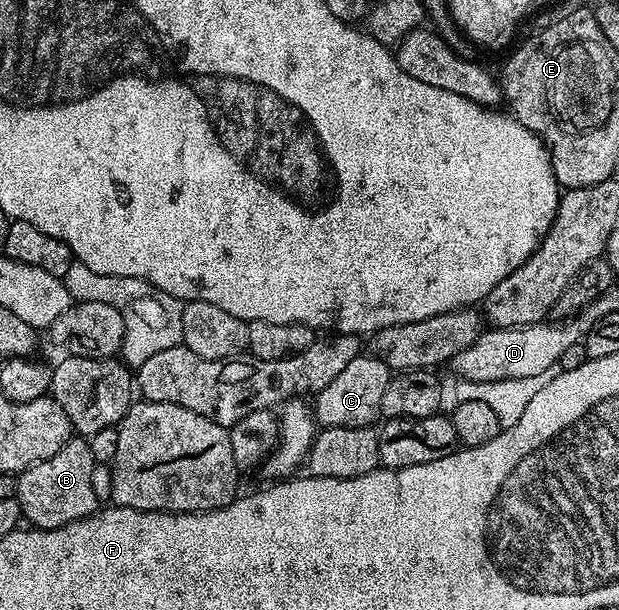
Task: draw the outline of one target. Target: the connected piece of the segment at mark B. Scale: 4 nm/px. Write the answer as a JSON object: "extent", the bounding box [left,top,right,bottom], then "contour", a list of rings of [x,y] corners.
{"extent":[17,437,99,531],"contour":[[[71,437],[60,449],[44,461],[32,465],[17,476],[18,506],[21,514],[31,519],[35,528],[51,531],[77,519],[93,515],[99,510],[98,495],[94,492],[96,460],[89,442],[82,437]]]}

